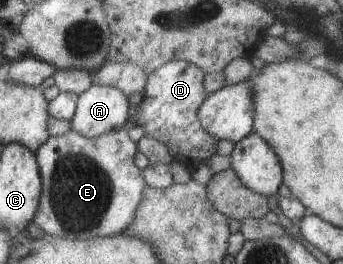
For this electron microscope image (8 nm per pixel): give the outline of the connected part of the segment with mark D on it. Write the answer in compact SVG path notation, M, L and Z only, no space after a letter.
M174 59L168 61L147 76L143 90L144 98L141 103L131 107L134 111L130 111L128 115L128 124L143 127L144 136L150 135L162 141L168 147L173 160L192 171L206 159L218 154L216 151L218 139L210 135L198 119L198 111L208 97L204 88L206 76L198 65L188 61Z

